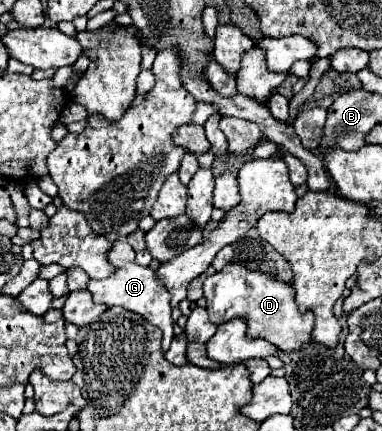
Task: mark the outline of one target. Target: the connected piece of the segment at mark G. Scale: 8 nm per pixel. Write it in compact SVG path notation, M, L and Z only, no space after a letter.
M115 241L113 247L107 253L109 263L113 263L115 273L109 279L101 279L101 281L89 281L89 293L93 295L93 299L97 303L103 303L107 307L123 307L129 311L135 311L137 315L145 317L151 325L157 325L163 331L163 351L169 349L169 343L173 339L173 321L171 321L171 307L169 307L169 293L165 291L165 287L161 287L155 279L155 271L151 271L149 267L141 267L135 263L135 251L127 241Z

